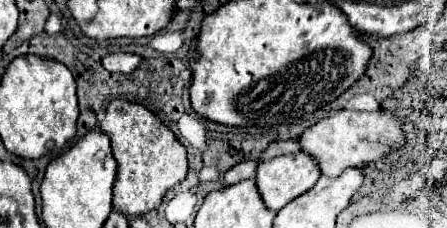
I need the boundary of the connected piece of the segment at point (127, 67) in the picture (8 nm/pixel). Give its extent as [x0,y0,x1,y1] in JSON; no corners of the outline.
[102,52,142,74]

